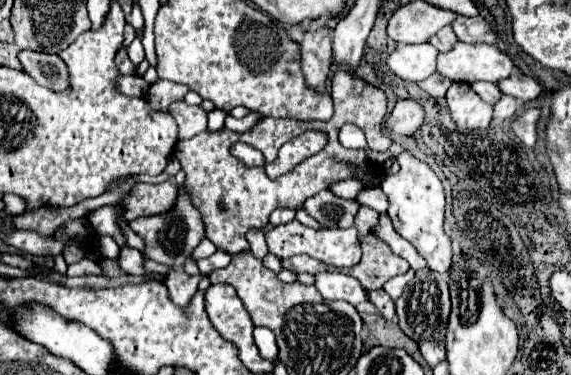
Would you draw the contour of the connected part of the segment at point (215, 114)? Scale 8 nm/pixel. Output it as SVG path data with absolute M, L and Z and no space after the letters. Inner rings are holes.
M214 108L212 112L208 112L208 130L222 130L224 126L224 118L226 118L226 112L224 110L218 110Z

